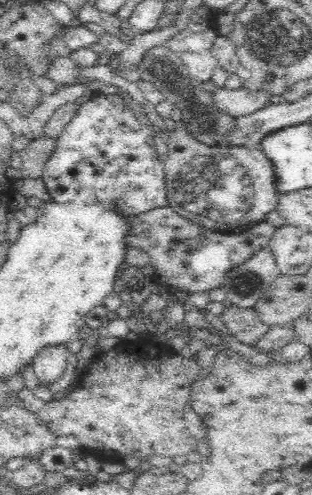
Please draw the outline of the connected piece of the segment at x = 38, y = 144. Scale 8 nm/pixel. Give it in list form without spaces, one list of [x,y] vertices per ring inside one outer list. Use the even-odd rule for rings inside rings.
[[[41,136],[33,139],[22,151],[19,151],[22,176],[24,178],[41,178],[54,146],[55,137]]]

